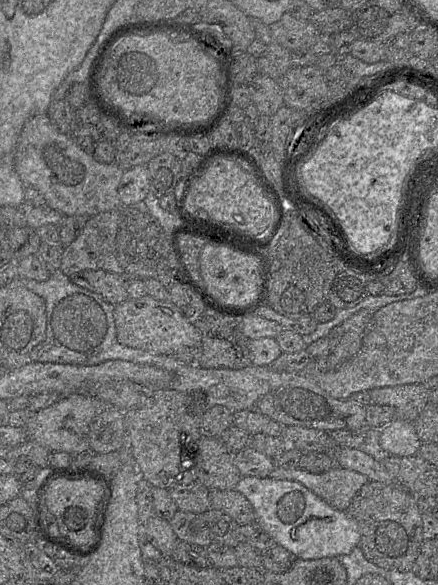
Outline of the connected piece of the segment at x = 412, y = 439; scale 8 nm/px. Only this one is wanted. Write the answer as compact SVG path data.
M395 418L380 430L380 446L391 456L418 455L421 444L412 421Z

